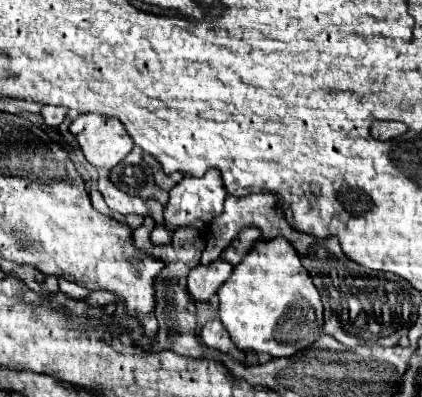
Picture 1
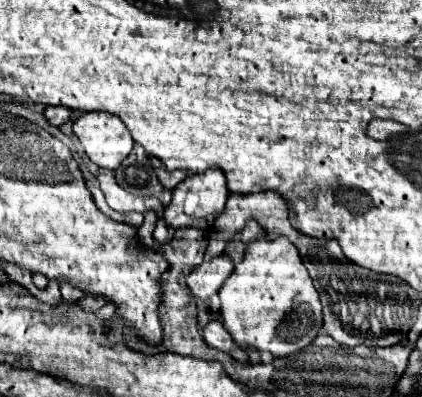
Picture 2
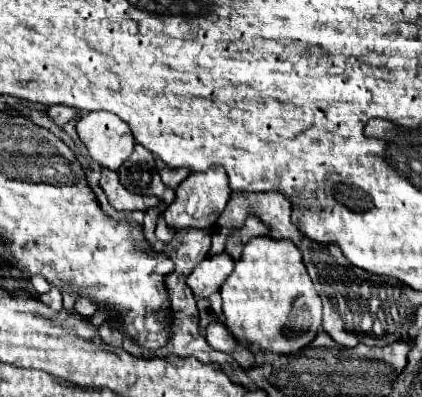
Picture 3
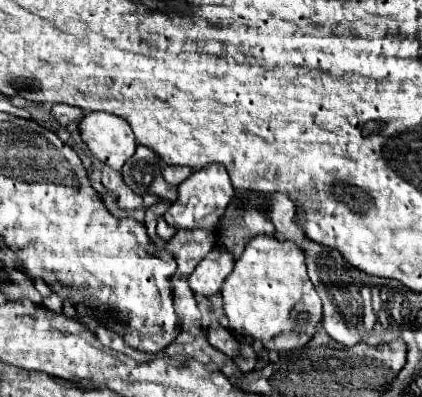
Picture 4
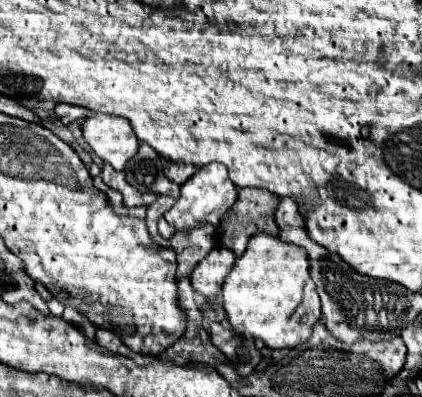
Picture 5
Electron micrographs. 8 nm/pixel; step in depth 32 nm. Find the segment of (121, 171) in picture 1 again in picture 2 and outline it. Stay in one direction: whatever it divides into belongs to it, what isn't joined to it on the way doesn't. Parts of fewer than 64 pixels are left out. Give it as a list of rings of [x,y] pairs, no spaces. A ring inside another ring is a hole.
[[[134,144],[132,154],[114,170],[114,174],[118,184],[130,194],[156,196],[164,206],[168,206],[172,200],[172,190],[158,182],[150,156],[144,152],[144,148],[140,148],[140,144]]]

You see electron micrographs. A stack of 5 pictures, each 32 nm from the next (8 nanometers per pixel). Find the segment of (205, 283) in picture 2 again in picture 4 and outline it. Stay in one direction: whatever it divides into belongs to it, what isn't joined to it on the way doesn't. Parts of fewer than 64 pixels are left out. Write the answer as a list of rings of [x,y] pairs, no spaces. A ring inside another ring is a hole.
[[[222,248],[222,250],[212,250],[200,264],[198,268],[192,272],[190,280],[190,288],[196,294],[202,294],[206,298],[212,298],[220,292],[226,276],[232,272],[234,268],[234,256]]]

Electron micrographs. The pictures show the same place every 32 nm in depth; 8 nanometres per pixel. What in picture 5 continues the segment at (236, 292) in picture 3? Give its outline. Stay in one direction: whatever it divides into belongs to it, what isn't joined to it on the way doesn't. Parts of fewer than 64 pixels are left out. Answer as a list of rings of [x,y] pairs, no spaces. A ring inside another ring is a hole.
[[[266,232],[252,236],[244,256],[236,260],[232,272],[226,276],[222,286],[222,296],[230,326],[236,332],[248,332],[254,338],[260,338],[272,350],[296,348],[298,344],[304,344],[310,338],[316,320],[320,318],[320,298],[316,292],[316,284],[310,276],[308,252],[304,252],[304,248],[298,248],[294,244],[282,242],[278,236]]]

